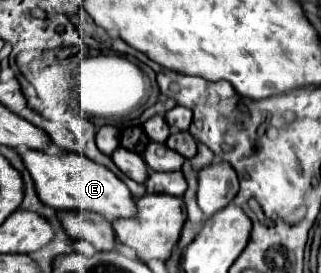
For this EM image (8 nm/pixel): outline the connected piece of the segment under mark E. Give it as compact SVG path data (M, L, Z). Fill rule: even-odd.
M24 149L20 157L34 179L38 199L48 207L54 207L58 211L94 211L104 215L106 219L130 217L136 213L136 199L130 195L128 187L110 169L94 163L86 155L74 151L50 155L44 151Z

